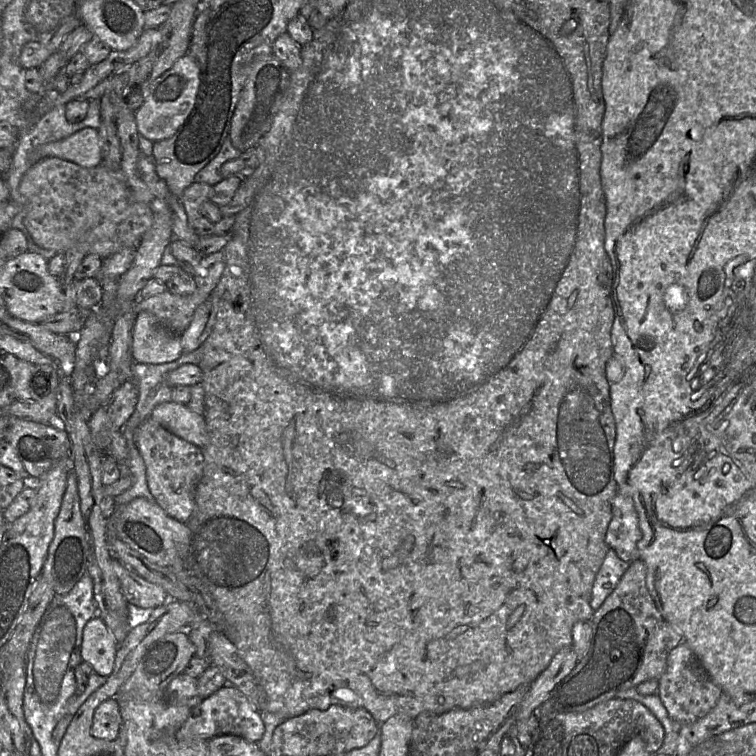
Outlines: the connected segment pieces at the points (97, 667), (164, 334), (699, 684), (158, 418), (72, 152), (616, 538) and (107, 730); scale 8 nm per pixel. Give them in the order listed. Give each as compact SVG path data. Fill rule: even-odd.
M99 616L87 622L83 630L81 656L96 673L105 677L111 675L118 647L113 634Z
M140 311L132 328L132 356L137 363L172 362L182 354L181 335L168 330L153 314Z
M685 641L670 651L666 670L657 682L657 695L669 716L682 723L692 723L708 714L722 694Z
M173 401L157 405L151 418L174 435L202 449L207 444L204 418L186 405Z
M85 128L37 148L37 162L49 157L68 160L84 168L101 165L103 155L98 129Z
M618 493L612 502L612 518L605 540L619 558L633 562L640 557L638 541L641 539L638 514L631 497Z
M117 698L102 702L95 710L91 734L95 738L115 741L122 724L122 716Z

